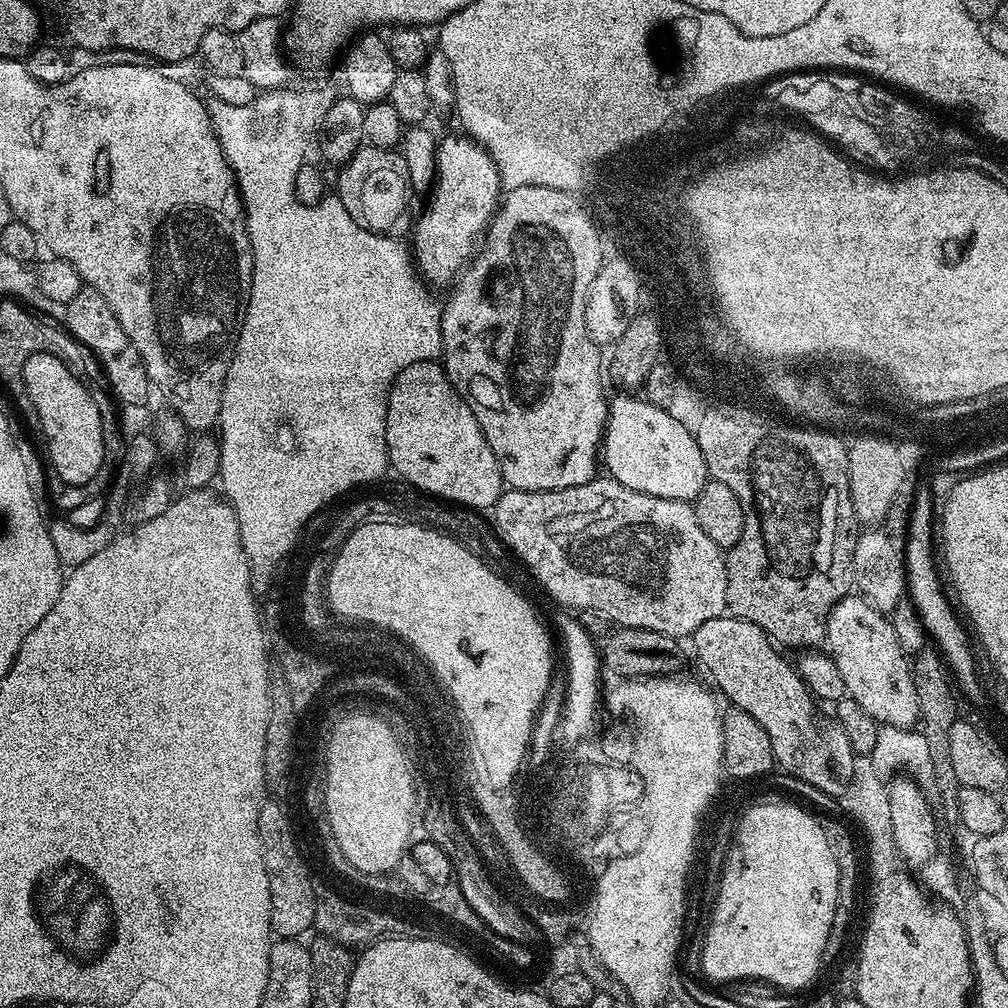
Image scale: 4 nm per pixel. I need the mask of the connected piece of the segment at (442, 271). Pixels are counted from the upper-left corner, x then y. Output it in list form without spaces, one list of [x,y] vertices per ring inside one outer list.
[[[448,136],[441,139],[436,146],[436,179],[430,189],[428,205],[424,213],[417,215],[414,227],[410,233],[410,251],[414,257],[414,263],[423,279],[429,285],[451,285],[459,277],[462,269],[471,261],[478,251],[478,245],[482,237],[488,231],[488,224],[496,215],[496,209],[500,207],[500,201],[496,199],[496,176],[494,162],[490,154],[477,144],[471,136]]]

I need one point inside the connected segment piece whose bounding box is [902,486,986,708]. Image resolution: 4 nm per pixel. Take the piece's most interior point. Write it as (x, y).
(923, 587)

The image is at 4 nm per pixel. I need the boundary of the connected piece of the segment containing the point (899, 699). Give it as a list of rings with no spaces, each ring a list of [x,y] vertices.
[[[859,594],[846,595],[830,610],[824,639],[826,652],[837,664],[847,695],[858,702],[870,718],[889,728],[912,728],[919,721],[920,703],[910,660],[885,613]]]

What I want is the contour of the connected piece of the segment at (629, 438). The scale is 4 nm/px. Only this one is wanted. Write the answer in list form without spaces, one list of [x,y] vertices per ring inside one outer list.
[[[620,394],[611,397],[608,405],[608,423],[604,425],[602,441],[602,464],[608,467],[607,475],[613,480],[622,482],[622,486],[630,486],[630,490],[645,492],[658,498],[671,500],[695,501],[702,486],[710,479],[708,467],[704,461],[702,450],[698,450],[693,429],[688,428],[667,408],[659,408],[650,401],[636,394]]]

